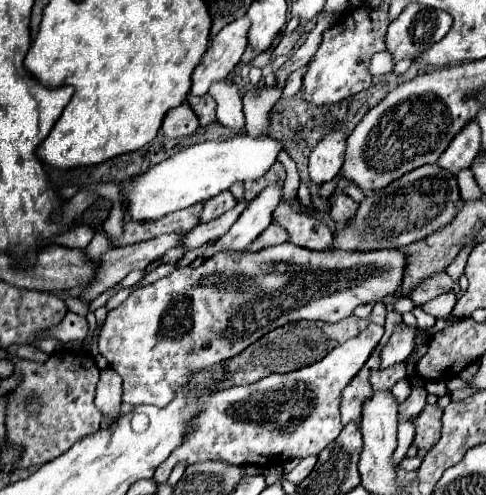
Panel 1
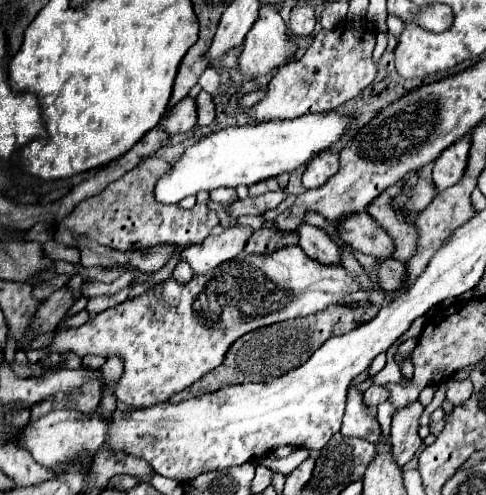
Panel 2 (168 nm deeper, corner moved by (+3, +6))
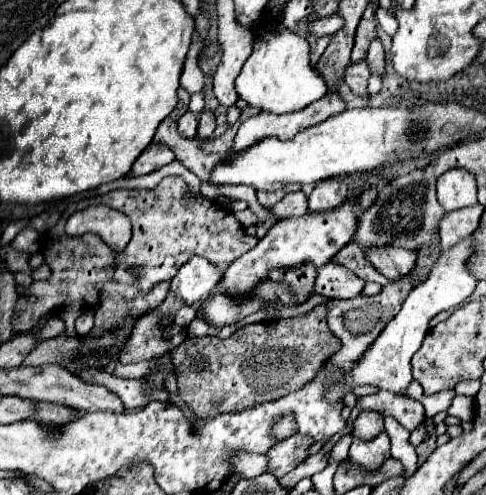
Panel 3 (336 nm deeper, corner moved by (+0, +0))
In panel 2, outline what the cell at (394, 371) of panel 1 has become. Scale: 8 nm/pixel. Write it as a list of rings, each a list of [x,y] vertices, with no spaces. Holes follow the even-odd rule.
[[[369,386],[369,390],[363,394],[363,402],[367,406],[379,406],[389,398],[389,390],[385,386]]]

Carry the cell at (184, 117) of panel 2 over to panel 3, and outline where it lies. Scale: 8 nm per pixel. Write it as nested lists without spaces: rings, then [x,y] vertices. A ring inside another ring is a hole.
[[[186,112],[180,116],[178,120],[178,132],[184,136],[184,138],[194,138],[196,136],[196,128],[198,128],[198,114],[194,112]]]

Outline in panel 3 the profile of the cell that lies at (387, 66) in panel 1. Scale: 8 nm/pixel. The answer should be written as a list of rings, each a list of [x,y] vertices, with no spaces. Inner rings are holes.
[[[378,8],[378,10],[376,10],[376,18],[378,18],[378,24],[382,26],[382,30],[384,30],[388,36],[394,36],[394,34],[396,34],[398,22],[396,22],[394,16],[390,16],[384,8]]]

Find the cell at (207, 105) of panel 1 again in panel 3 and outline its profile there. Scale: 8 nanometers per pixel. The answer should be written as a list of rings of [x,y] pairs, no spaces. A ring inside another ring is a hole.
[[[210,110],[202,112],[202,116],[200,116],[200,124],[198,124],[198,136],[200,136],[200,138],[210,138],[212,132],[214,132],[214,128],[216,128],[214,114],[212,114]]]

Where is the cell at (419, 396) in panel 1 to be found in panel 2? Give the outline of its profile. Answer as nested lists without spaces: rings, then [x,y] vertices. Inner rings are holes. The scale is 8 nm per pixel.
[[[417,400],[409,408],[401,408],[393,416],[391,424],[391,444],[393,444],[393,458],[399,468],[403,468],[417,448],[423,444],[419,438],[419,418],[423,414],[423,404]]]

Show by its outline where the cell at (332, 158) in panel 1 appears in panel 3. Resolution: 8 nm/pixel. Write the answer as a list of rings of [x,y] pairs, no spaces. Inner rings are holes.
[[[326,178],[326,182],[318,182],[308,196],[308,210],[310,212],[322,212],[336,208],[346,200],[346,182],[342,178]]]

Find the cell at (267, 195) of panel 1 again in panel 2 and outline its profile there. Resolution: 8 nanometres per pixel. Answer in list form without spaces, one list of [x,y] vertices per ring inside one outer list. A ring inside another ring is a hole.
[[[225,228],[219,236],[207,236],[203,242],[193,244],[185,250],[181,250],[179,260],[185,260],[193,274],[203,276],[215,270],[219,264],[233,260],[239,252],[243,252],[247,238],[253,234],[251,228]]]

